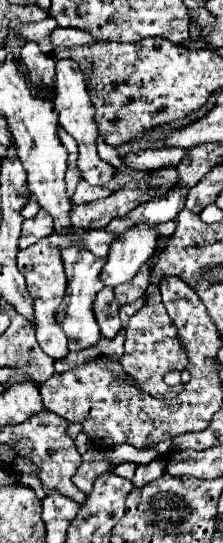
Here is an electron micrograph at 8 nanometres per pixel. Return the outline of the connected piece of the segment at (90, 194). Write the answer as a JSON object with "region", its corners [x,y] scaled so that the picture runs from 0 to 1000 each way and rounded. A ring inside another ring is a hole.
{"region":[[[359,331],[350,343],[341,343],[341,354],[323,361],[323,372],[332,376],[386,376],[386,372],[413,372],[413,368],[475,365],[493,357],[493,352],[466,343],[404,343],[386,331]]]}

